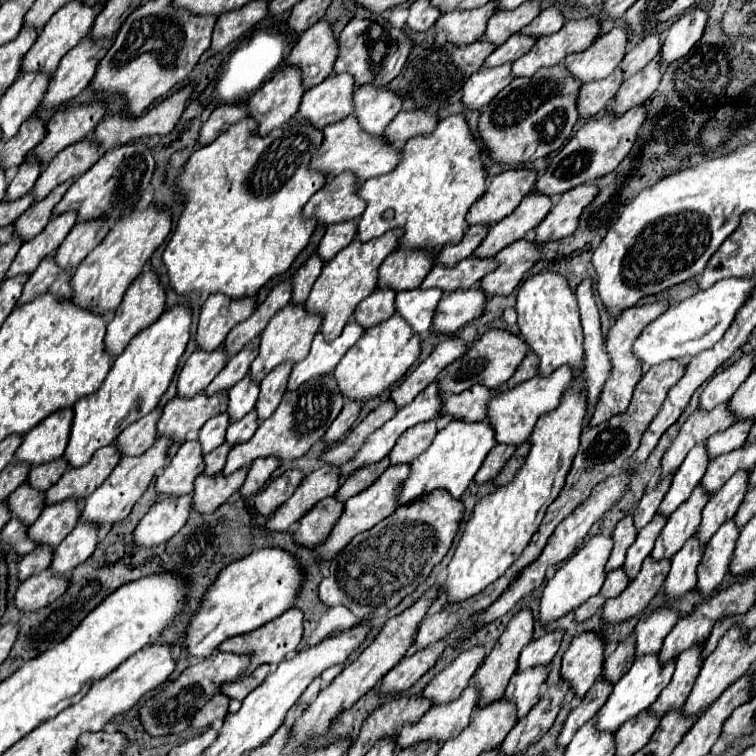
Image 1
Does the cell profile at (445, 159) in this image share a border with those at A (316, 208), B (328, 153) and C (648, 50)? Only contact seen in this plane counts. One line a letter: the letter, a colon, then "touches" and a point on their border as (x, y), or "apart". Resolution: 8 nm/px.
A: touches (360, 199)
B: touches (385, 173)
C: apart

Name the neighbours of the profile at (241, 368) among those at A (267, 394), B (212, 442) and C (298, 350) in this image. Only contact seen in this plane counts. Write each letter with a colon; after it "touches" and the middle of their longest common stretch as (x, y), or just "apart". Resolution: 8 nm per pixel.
A: apart
B: apart
C: touches (255, 357)

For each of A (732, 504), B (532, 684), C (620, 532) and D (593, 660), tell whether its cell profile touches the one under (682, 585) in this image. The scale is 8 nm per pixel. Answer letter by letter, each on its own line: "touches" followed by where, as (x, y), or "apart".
A: touches (698, 541)
B: apart
C: apart
D: apart

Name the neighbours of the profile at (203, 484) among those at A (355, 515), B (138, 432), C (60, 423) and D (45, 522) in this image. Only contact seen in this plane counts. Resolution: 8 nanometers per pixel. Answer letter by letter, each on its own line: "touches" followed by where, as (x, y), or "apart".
A: apart
B: apart
C: apart
D: apart

